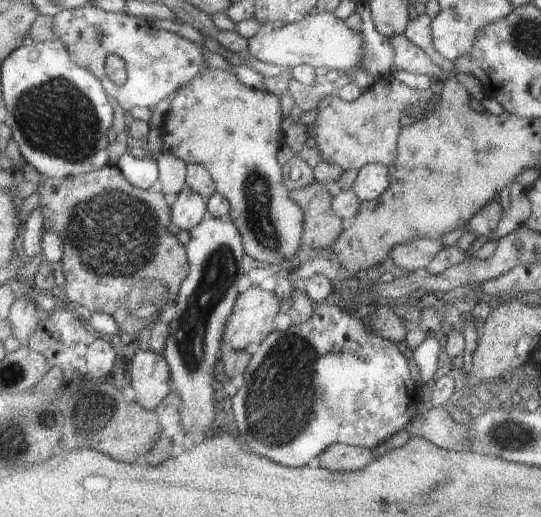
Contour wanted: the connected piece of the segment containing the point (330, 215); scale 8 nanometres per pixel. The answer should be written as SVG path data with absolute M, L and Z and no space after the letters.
M315 181L302 189L292 190L291 198L305 213L303 247L307 250L332 249L347 223L333 210L333 196L326 184Z

